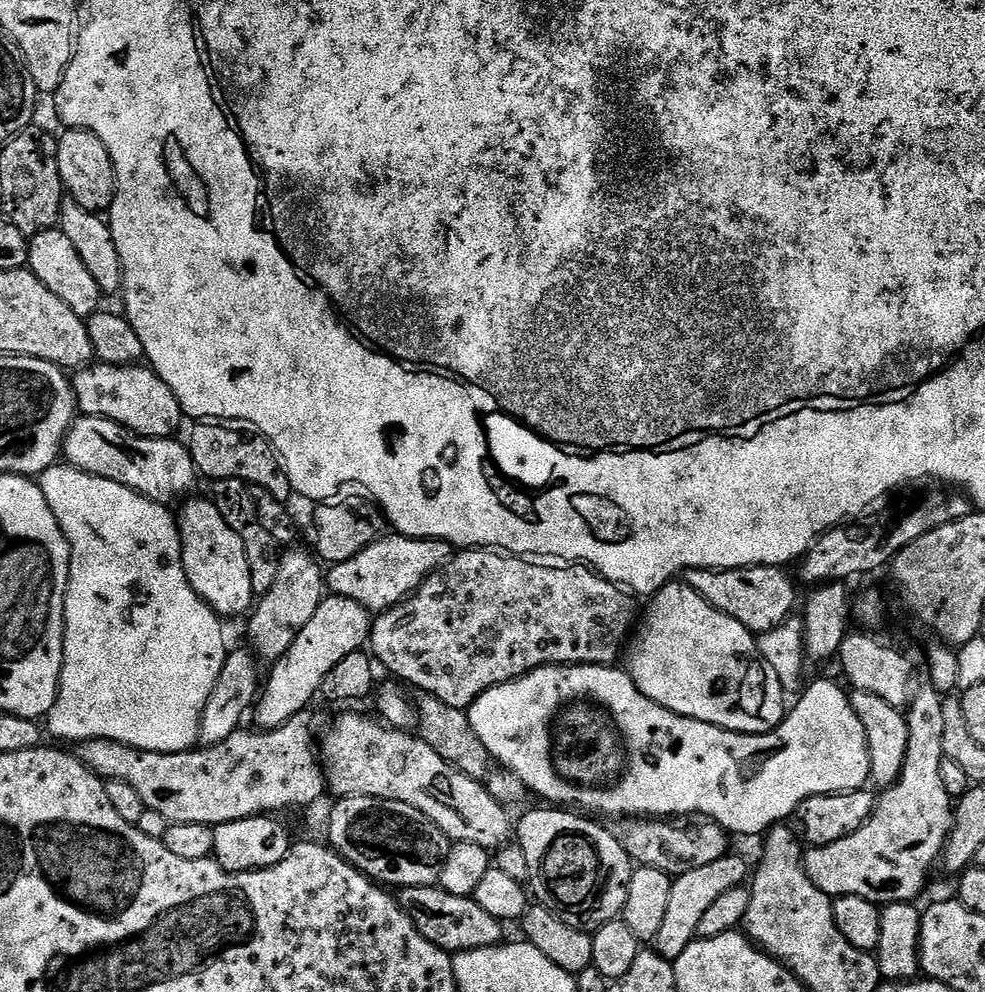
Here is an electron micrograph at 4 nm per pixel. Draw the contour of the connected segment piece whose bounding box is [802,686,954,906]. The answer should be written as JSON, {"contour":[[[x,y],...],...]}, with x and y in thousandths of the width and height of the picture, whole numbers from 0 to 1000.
{"contour":[[[939,692],[929,695],[926,709],[920,715],[924,748],[914,783],[907,788],[906,793],[892,799],[889,816],[872,837],[859,845],[851,845],[851,849],[843,849],[829,855],[821,854],[815,860],[816,875],[820,879],[822,889],[826,889],[830,897],[846,905],[870,903],[896,913],[929,908],[929,903],[941,893],[946,874],[949,871],[951,874],[952,868],[958,862],[958,850],[966,836],[969,822],[969,803],[960,798],[960,792],[956,790],[956,768],[959,766],[956,752],[957,711],[955,699],[949,694]]]}

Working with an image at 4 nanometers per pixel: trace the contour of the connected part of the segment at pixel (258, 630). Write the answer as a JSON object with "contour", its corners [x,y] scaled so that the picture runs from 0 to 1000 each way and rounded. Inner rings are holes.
{"contour":[[[292,554],[285,559],[278,591],[274,591],[269,601],[263,602],[255,618],[256,626],[252,629],[252,641],[256,644],[254,653],[265,666],[278,667],[298,651],[298,643],[303,643],[303,639],[307,639],[307,631],[319,623],[331,600],[331,577],[328,572],[325,574],[326,566],[316,555],[296,555],[301,554]]]}

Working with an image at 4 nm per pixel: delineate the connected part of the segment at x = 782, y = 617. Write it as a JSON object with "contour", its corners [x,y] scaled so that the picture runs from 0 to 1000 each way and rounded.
{"contour":[[[779,569],[769,573],[699,573],[697,577],[693,578],[692,585],[710,601],[717,603],[721,607],[721,611],[725,611],[729,615],[733,615],[733,619],[753,627],[753,631],[757,631],[763,638],[771,639],[786,635],[805,620],[804,612],[808,609],[809,590],[806,585],[806,590],[804,590],[803,583],[796,577],[799,576],[795,572]]]}

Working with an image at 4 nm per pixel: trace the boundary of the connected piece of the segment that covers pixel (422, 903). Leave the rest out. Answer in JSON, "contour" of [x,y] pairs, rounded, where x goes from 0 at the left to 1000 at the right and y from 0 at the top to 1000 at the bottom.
{"contour":[[[440,893],[407,895],[404,906],[408,917],[418,926],[420,933],[424,933],[424,942],[456,962],[503,956],[513,947],[513,932],[502,925],[502,921],[493,921],[493,917],[489,917],[480,904],[457,901],[449,894]]]}

